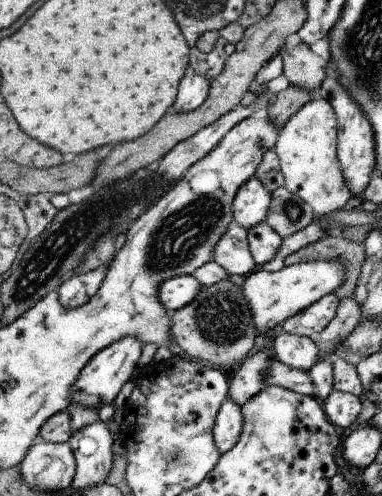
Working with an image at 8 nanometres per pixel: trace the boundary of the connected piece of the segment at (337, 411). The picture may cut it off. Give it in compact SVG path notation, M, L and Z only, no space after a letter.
M331 391L325 399L325 412L328 412L329 420L337 424L344 431L349 430L349 426L357 420L361 412L361 400L358 396L341 391Z

